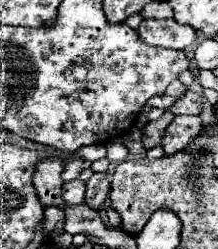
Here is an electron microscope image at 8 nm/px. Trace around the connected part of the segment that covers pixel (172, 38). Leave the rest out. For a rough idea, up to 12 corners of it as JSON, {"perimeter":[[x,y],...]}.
{"perimeter":[[143,19],[139,35],[149,45],[179,51],[197,31],[175,19]]}

